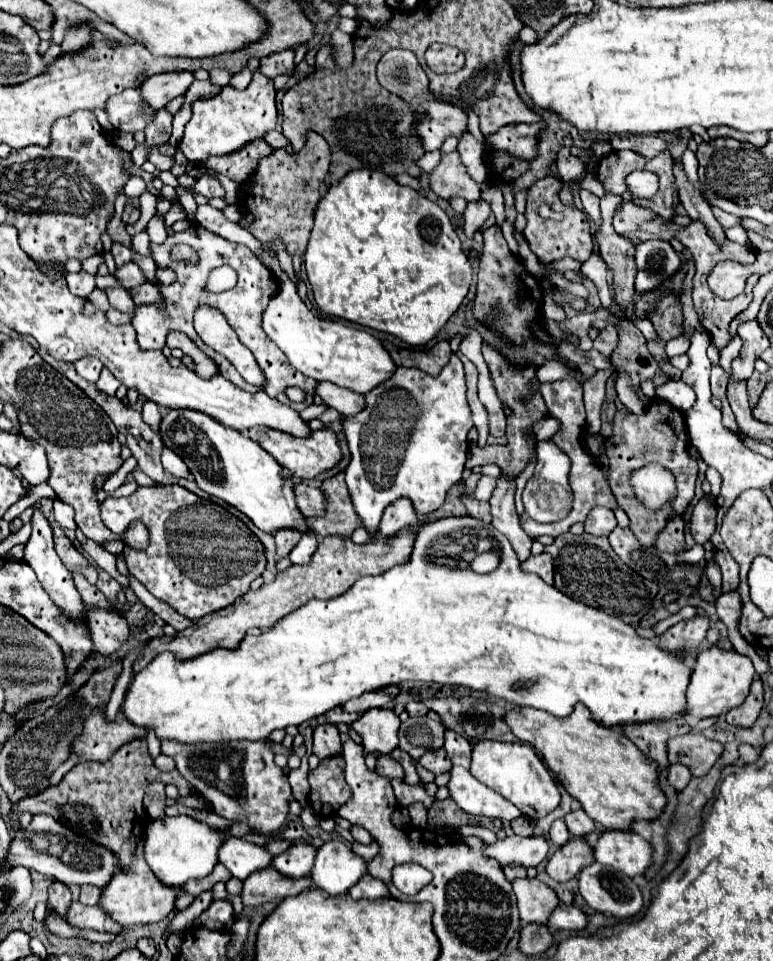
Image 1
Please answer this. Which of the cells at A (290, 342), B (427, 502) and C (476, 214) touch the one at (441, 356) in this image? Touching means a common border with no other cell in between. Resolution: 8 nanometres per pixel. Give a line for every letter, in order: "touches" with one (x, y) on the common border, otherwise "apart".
A: touches (392, 358)
B: touches (425, 372)
C: apart

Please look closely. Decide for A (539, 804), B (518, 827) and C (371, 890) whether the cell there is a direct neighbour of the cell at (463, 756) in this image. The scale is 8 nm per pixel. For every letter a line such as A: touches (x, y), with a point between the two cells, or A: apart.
A: touches (471, 757)
B: apart
C: apart

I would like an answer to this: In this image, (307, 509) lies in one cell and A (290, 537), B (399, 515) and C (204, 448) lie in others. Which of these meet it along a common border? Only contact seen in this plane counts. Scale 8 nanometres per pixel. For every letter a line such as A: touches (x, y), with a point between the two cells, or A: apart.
A: apart
B: apart
C: touches (297, 503)

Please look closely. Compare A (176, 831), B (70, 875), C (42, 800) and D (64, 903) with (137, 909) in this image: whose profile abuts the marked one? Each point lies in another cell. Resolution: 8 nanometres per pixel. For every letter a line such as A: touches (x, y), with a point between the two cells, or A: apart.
A: touches (153, 871)
B: touches (108, 883)
C: touches (134, 854)
D: apart

